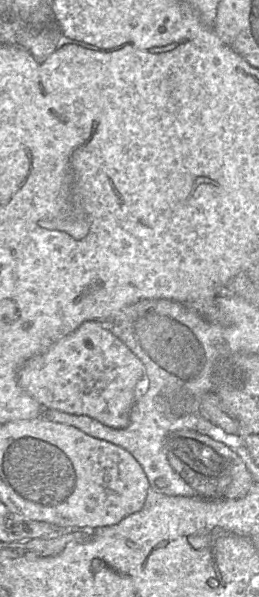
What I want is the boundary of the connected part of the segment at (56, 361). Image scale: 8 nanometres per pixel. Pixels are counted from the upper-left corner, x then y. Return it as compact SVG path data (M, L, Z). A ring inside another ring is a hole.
M90 320L83 322L43 353L28 359L18 370L17 380L21 389L44 410L54 409L73 415L85 415L108 427L123 429L129 424L131 409L136 402L136 386L144 375L144 364L106 324Z

